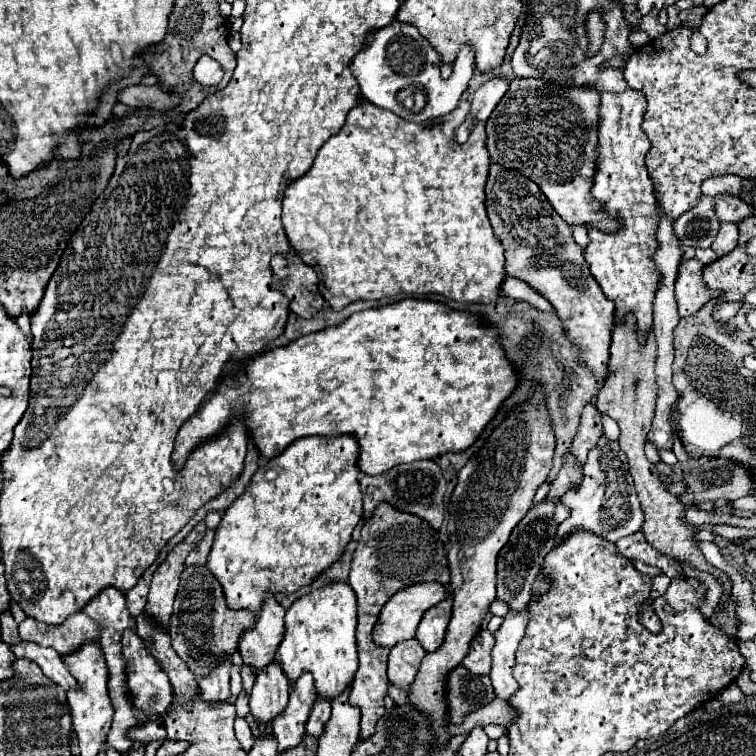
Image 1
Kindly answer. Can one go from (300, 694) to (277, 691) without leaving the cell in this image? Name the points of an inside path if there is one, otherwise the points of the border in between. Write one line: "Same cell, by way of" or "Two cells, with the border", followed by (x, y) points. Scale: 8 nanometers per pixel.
Two cells, with the border (271, 722), (274, 721), (274, 718), (276, 718), (278, 714), (281, 714), (286, 709), (287, 699), (290, 695), (292, 684)

